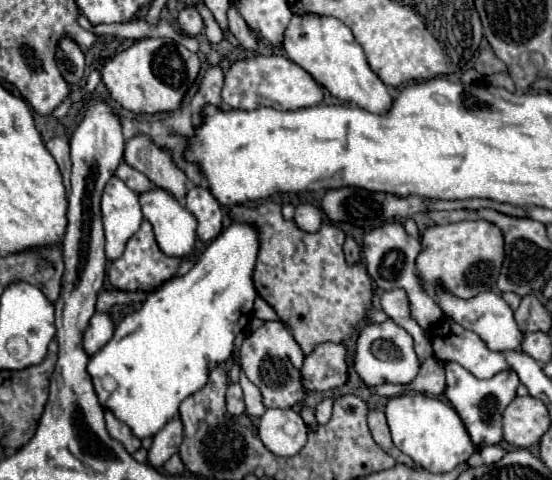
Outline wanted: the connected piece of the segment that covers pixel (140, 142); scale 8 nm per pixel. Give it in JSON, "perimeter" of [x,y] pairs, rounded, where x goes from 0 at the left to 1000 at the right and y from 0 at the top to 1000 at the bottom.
{"perimeter":[[[243,283],[228,296],[225,333],[243,354],[257,358],[279,388],[308,400],[319,417],[337,404],[337,367],[312,342],[308,313],[290,313],[268,283]]]}

